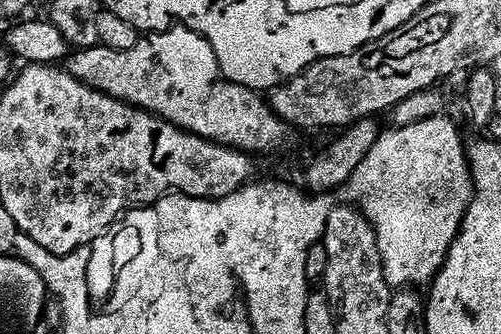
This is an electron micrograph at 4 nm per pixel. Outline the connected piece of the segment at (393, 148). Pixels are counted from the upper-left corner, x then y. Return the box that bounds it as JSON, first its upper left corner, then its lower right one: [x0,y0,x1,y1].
[347,114,474,289]

